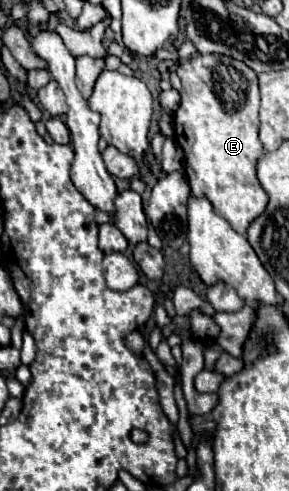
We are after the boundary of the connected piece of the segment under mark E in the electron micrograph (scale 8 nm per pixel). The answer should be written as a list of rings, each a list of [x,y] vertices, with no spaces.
[[[194,54],[186,62],[178,66],[178,76],[182,80],[182,102],[174,112],[174,140],[184,150],[186,158],[186,176],[194,196],[210,198],[214,210],[228,220],[228,224],[244,234],[254,218],[258,218],[266,204],[268,194],[260,186],[256,178],[256,162],[264,154],[264,146],[258,138],[258,108],[260,108],[260,92],[258,92],[258,76],[244,62],[234,60],[224,54]]]

